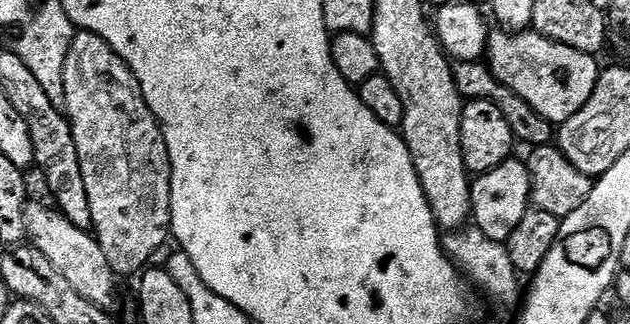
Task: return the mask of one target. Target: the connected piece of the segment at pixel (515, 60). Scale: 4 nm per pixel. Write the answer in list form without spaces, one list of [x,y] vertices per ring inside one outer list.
[[[534,31],[498,32],[490,32],[487,46],[487,64],[491,72],[532,109],[539,111],[543,119],[551,122],[556,117],[564,121],[571,119],[571,115],[583,107],[596,87],[598,58]]]

